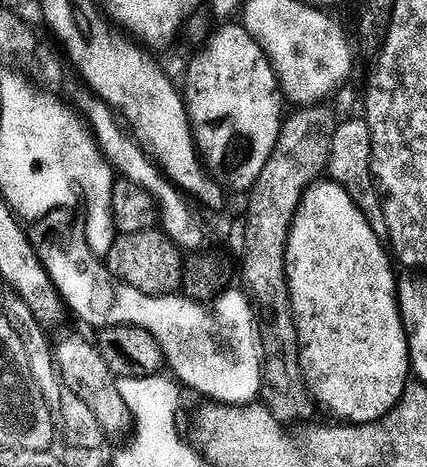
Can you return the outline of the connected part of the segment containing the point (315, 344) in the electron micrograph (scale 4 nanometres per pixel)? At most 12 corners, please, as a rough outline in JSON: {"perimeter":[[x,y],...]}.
{"perimeter":[[309,186],[285,276],[310,395],[341,423],[411,377],[390,254]]}

